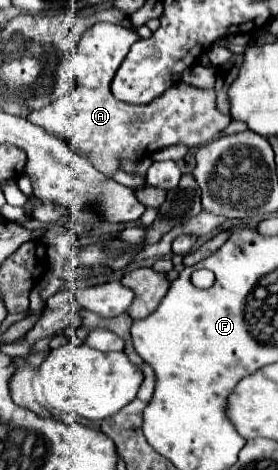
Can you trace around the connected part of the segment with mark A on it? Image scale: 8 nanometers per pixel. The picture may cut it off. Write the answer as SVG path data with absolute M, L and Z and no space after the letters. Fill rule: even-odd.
M95 24L75 44L61 48L57 72L61 72L61 94L67 94L41 110L35 110L35 122L45 124L47 132L67 138L75 152L87 156L91 164L105 176L115 174L115 158L143 158L159 148L185 144L199 148L215 140L231 122L227 114L215 108L215 90L195 90L185 82L177 82L153 102L145 106L131 106L119 102L111 94L111 80L117 66L127 56L133 42L139 40L135 30L115 24ZM68 66L75 72L77 83L68 82Z

